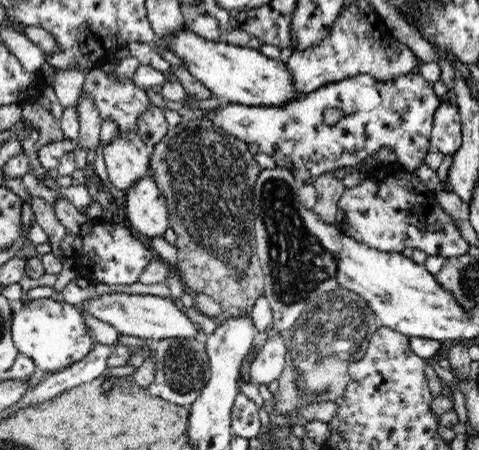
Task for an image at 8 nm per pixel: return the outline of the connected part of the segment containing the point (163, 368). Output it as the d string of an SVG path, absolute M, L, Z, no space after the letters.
M170 338L155 342L156 376L148 393L177 406L193 404L207 384L210 375L209 357L205 342L196 339Z

